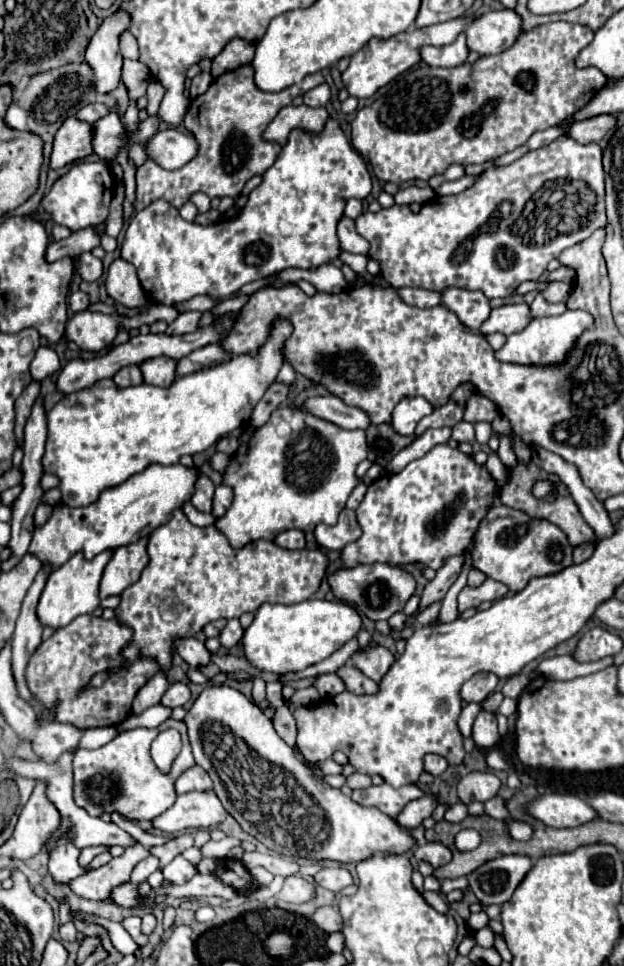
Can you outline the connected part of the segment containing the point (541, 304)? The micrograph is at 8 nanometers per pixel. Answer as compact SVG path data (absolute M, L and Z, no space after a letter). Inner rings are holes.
M537 294L535 302L532 302L529 308L531 308L531 316L533 316L533 318L559 315L561 312L565 312L565 310L567 310L566 303L552 304L545 302L545 300L541 298L541 294Z

